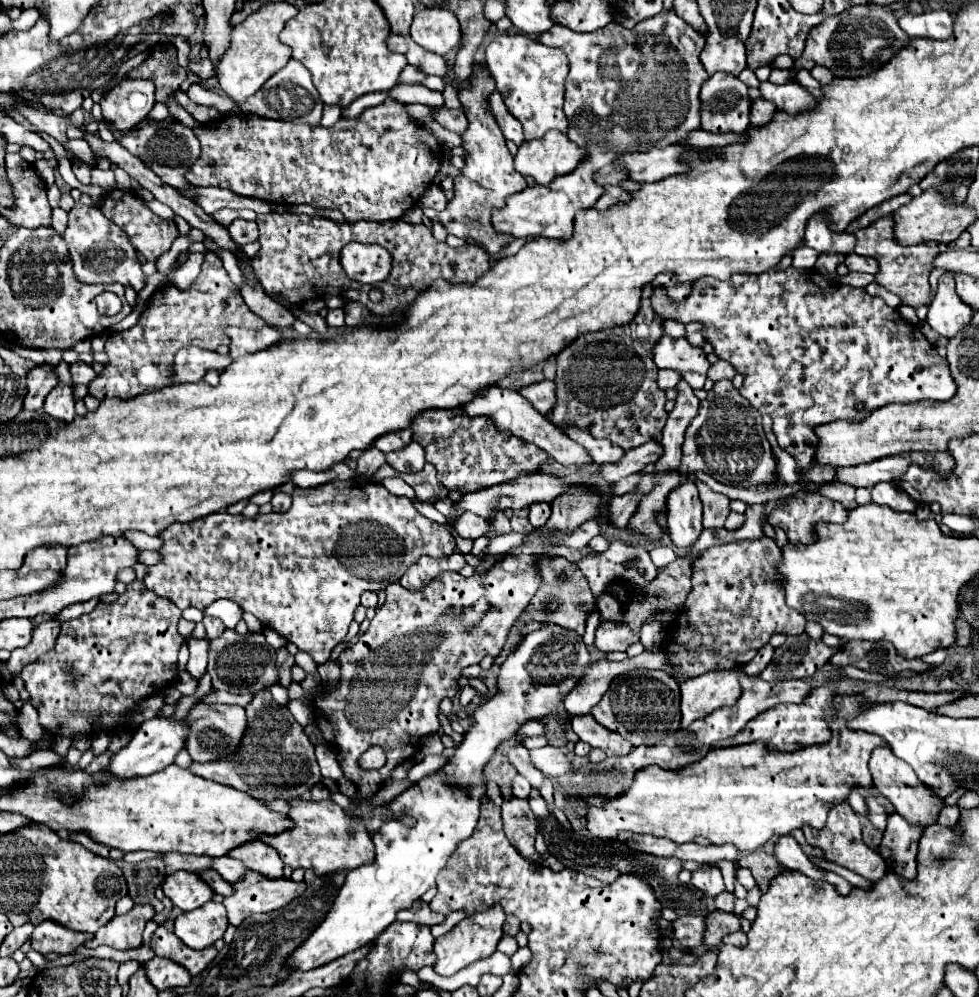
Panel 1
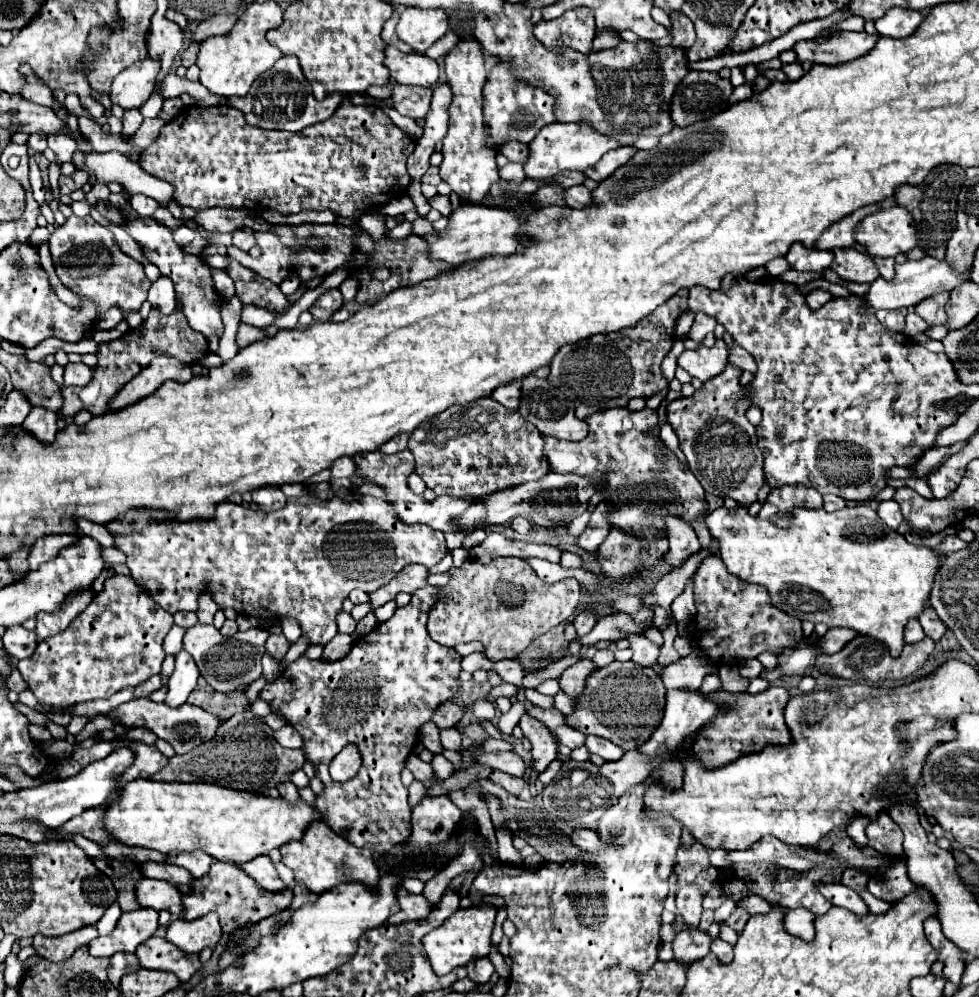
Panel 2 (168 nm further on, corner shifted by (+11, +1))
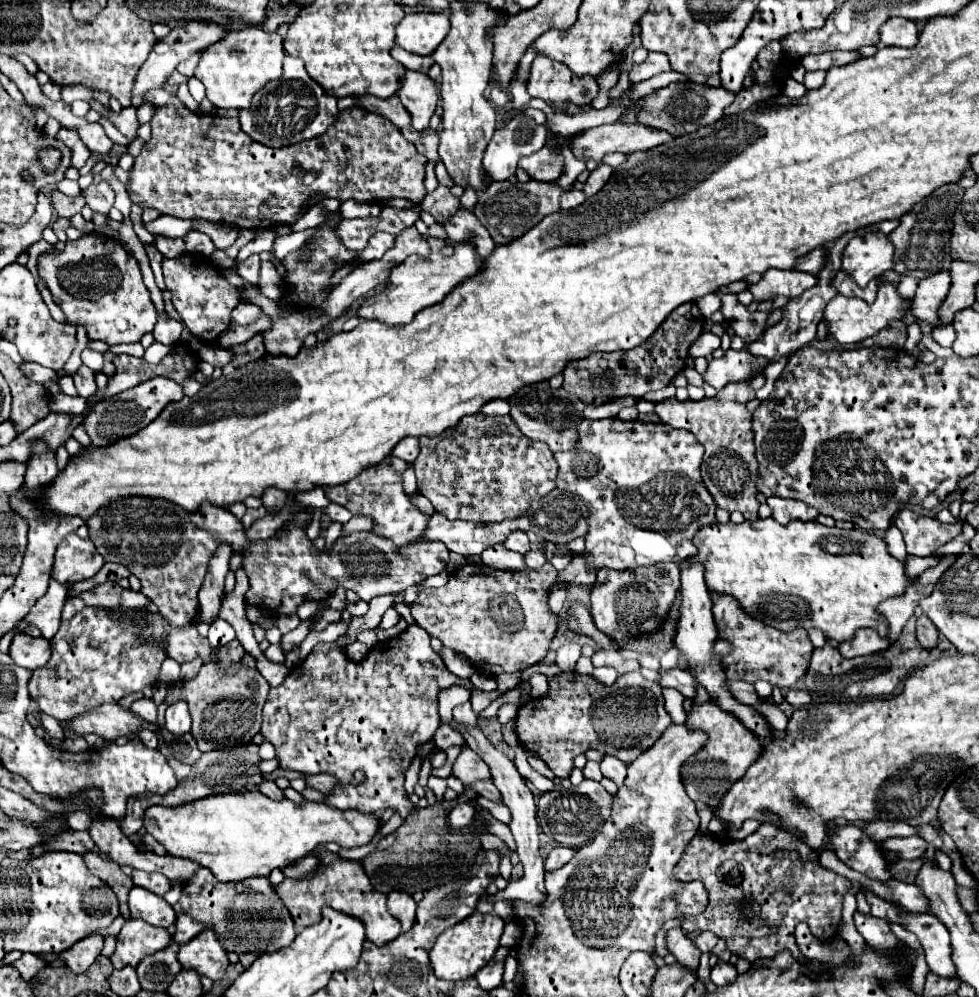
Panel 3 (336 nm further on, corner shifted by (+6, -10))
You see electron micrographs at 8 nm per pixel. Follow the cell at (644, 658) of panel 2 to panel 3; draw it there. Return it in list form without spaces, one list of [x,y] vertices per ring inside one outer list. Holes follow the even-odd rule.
[[[673,668],[667,672],[659,670],[659,674],[661,674],[661,686],[671,686],[691,700],[697,696],[697,682],[689,672],[683,672],[681,668]]]

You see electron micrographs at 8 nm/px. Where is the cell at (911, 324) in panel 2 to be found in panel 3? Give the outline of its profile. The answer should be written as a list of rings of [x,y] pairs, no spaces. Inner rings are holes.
[[[952,325],[936,327],[932,330],[933,339],[942,347],[952,347],[956,338]]]

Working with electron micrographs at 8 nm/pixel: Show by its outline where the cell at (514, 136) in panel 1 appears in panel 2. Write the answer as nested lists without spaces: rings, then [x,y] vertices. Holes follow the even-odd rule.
[[[510,141],[510,143],[500,147],[500,153],[504,153],[510,161],[524,163],[526,157],[528,157],[528,145],[526,143],[518,143],[518,141]]]

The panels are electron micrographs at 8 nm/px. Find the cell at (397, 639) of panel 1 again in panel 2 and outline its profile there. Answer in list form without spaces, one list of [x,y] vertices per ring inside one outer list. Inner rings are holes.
[[[432,585],[412,593],[412,601],[406,607],[396,609],[396,613],[388,621],[372,629],[368,637],[360,637],[358,641],[354,641],[350,653],[344,659],[336,663],[324,663],[320,659],[308,661],[300,657],[260,693],[260,697],[272,705],[272,711],[284,715],[284,719],[302,735],[302,749],[306,753],[306,759],[316,763],[316,777],[320,777],[324,783],[324,791],[316,799],[316,809],[322,813],[324,821],[352,845],[370,849],[372,853],[386,853],[410,835],[408,789],[400,781],[400,771],[404,769],[406,757],[418,745],[420,727],[430,721],[434,709],[440,703],[452,699],[458,691],[456,681],[462,655],[456,653],[452,647],[444,647],[432,641],[426,629],[428,613],[440,597],[440,587]],[[346,743],[358,745],[364,767],[360,767],[358,775],[352,781],[342,785],[330,779],[328,765]]]

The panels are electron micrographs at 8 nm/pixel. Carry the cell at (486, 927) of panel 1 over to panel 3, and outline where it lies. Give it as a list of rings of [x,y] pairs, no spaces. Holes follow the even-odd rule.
[[[473,912],[463,922],[441,932],[433,950],[429,952],[435,976],[441,980],[465,980],[469,976],[475,976],[475,972],[481,970],[499,948],[499,938],[503,934],[503,928],[505,928],[505,920],[495,912],[491,914]]]

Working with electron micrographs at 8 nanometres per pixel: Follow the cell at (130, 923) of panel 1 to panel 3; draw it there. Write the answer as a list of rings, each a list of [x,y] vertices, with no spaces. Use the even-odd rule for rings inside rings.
[[[127,920],[117,936],[117,950],[111,956],[113,968],[137,966],[143,956],[169,946],[171,934],[165,928],[153,928],[143,920]]]

